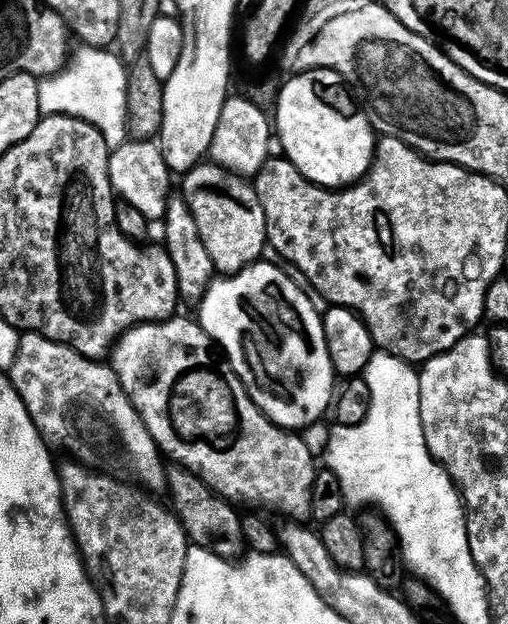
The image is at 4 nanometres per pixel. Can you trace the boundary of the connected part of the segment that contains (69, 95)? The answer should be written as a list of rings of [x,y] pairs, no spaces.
[[[85,46],[78,57],[73,58],[68,69],[70,73],[41,80],[38,109],[50,117],[76,117],[88,121],[106,139],[109,147],[115,147],[129,140],[129,70],[121,56],[105,53],[101,48]]]

